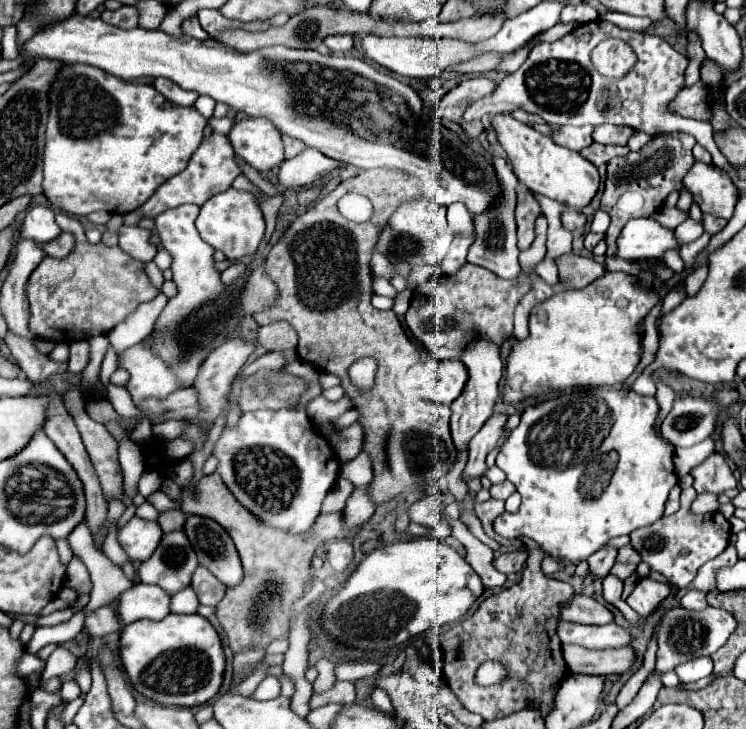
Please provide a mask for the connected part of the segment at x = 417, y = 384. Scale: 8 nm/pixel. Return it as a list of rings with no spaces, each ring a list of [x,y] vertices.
[[[428,359],[414,365],[404,377],[396,379],[400,393],[406,393],[406,387],[414,391],[416,397],[438,401],[450,405],[464,389],[468,381],[468,369],[458,359],[454,361],[436,361]]]

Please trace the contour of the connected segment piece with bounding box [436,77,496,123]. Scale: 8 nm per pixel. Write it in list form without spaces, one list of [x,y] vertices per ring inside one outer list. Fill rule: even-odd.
[[[470,77],[466,81],[462,81],[460,85],[456,85],[454,89],[450,89],[446,95],[440,97],[436,111],[440,117],[460,123],[462,121],[462,113],[466,111],[468,105],[472,105],[476,99],[490,95],[496,89],[496,83],[488,77]]]

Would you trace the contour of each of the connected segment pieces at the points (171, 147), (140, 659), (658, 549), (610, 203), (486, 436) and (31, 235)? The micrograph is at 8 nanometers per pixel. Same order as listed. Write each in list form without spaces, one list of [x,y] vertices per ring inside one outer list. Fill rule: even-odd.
[[[64,65],[52,87],[48,93],[48,101],[50,101],[50,117],[48,117],[48,129],[46,129],[46,147],[44,147],[44,195],[52,201],[54,207],[62,209],[68,215],[76,215],[76,217],[84,217],[88,213],[94,211],[108,211],[108,213],[130,213],[134,209],[138,209],[142,203],[146,203],[152,193],[170,177],[178,175],[182,169],[186,169],[188,159],[192,157],[192,153],[198,149],[202,135],[204,135],[204,127],[206,127],[206,119],[194,109],[194,107],[180,107],[170,103],[162,93],[158,93],[152,85],[134,85],[128,83],[124,79],[118,79],[102,69],[90,67],[90,65]]]
[[[166,615],[160,621],[136,621],[124,627],[120,637],[120,659],[136,687],[146,699],[160,705],[196,707],[214,699],[224,679],[224,649],[212,623],[202,615]]]
[[[694,487],[682,489],[680,509],[674,515],[664,515],[654,525],[630,533],[630,545],[640,553],[642,563],[646,563],[652,571],[662,573],[668,583],[680,589],[688,587],[688,583],[696,577],[698,567],[720,555],[730,541],[730,523],[720,511],[706,515],[694,515],[690,511],[697,495]]]
[[[658,135],[650,139],[646,147],[642,147],[636,153],[628,153],[624,157],[614,157],[608,163],[608,173],[606,173],[606,183],[604,183],[604,193],[600,201],[600,209],[610,215],[610,227],[606,231],[606,257],[616,257],[616,239],[622,231],[622,227],[632,219],[632,217],[650,217],[652,213],[662,211],[662,203],[668,197],[670,191],[680,191],[682,189],[682,179],[686,171],[690,171],[694,157],[692,157],[692,147],[696,139],[690,135]],[[624,193],[638,193],[642,197],[642,207],[636,213],[624,215],[618,209],[618,199]]]
[[[500,413],[500,415],[492,415],[484,427],[476,433],[476,437],[470,441],[470,449],[468,449],[468,465],[464,469],[464,479],[466,477],[476,477],[476,475],[482,475],[486,471],[486,455],[490,449],[496,447],[498,439],[502,437],[504,433],[504,425],[508,421],[508,415],[506,413]]]
[[[36,205],[26,211],[20,235],[32,241],[52,241],[60,235],[60,231],[62,229],[54,221],[54,211],[44,205]]]

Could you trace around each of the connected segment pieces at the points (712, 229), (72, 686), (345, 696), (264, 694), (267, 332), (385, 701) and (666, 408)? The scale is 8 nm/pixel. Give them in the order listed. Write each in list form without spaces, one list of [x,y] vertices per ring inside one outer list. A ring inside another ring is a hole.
[[[702,215],[702,223],[704,223],[704,229],[710,233],[710,235],[714,235],[714,233],[718,233],[728,221],[726,219],[720,219],[720,217],[704,217]]]
[[[66,681],[66,683],[62,685],[60,695],[62,695],[62,699],[66,699],[66,701],[76,699],[76,697],[80,695],[80,687],[78,687],[78,683],[76,683],[76,681]]]
[[[338,681],[334,685],[334,689],[320,693],[320,695],[312,695],[310,699],[310,707],[322,707],[322,705],[330,705],[330,703],[354,703],[356,699],[356,691],[354,691],[354,683],[346,683],[346,681]]]
[[[266,677],[258,689],[254,691],[251,698],[258,699],[258,701],[268,701],[268,699],[274,699],[280,695],[280,681],[276,677]]]
[[[276,321],[258,329],[256,343],[260,343],[266,351],[286,351],[296,349],[298,335],[290,323]]]
[[[372,689],[370,699],[372,699],[374,707],[376,707],[376,709],[380,709],[382,713],[394,713],[394,707],[392,707],[390,697],[388,697],[388,693],[386,693],[386,691],[382,691],[382,689]]]
[[[656,383],[656,387],[658,387],[658,391],[656,391],[656,399],[658,399],[658,405],[660,405],[660,423],[664,421],[664,417],[670,413],[670,409],[672,409],[672,403],[674,403],[674,391],[668,387],[668,385],[664,385],[664,383]]]

